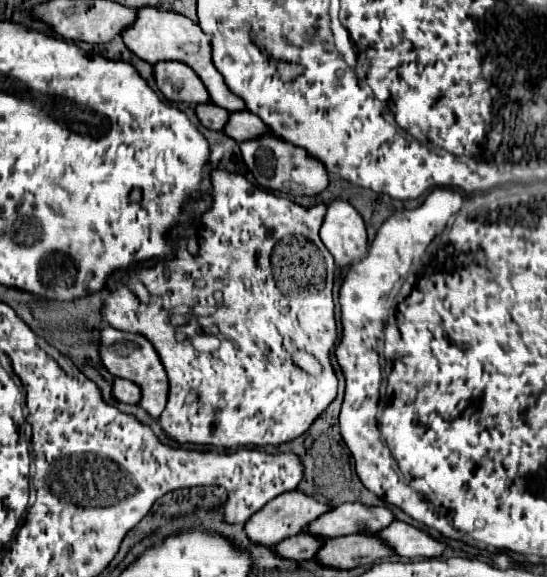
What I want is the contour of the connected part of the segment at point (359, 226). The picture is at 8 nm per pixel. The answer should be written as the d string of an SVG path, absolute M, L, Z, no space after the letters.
M334 201L328 205L320 229L320 239L340 269L362 261L368 251L368 233L364 219L346 201Z

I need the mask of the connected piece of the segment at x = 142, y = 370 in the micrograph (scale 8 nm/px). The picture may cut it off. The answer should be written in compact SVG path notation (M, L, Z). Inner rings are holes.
M108 325L108 327L102 329L100 357L102 357L102 363L106 365L106 369L114 377L130 379L130 381L140 385L140 389L142 389L140 405L152 417L162 415L162 411L166 409L166 401L168 401L168 375L166 375L166 369L162 367L162 361L160 361L160 357L156 353L154 345L146 337L142 337L138 333L124 333L124 331L118 331L118 329Z

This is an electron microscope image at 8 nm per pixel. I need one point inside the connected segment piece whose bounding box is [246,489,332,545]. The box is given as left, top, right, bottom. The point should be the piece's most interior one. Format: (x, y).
(288, 514)

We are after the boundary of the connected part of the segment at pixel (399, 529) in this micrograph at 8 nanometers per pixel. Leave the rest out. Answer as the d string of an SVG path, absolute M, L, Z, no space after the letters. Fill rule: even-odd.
M394 521L390 527L380 531L378 537L382 537L398 555L404 557L440 557L448 549L446 543L436 541L424 529L402 521Z

